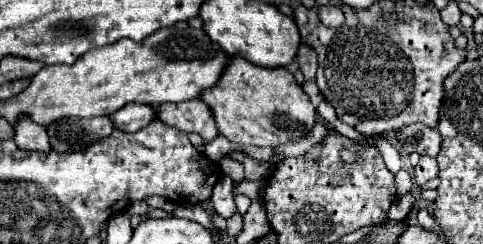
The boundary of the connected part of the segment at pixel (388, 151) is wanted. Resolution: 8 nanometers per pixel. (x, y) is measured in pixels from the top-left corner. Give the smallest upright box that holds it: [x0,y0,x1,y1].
[374,140,402,174]

